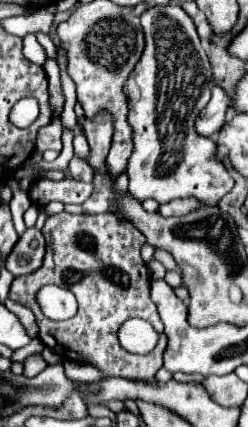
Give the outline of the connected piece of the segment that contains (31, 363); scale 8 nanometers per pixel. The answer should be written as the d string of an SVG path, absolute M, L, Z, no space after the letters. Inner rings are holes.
M32 354L32 356L28 356L28 358L24 360L24 376L32 378L32 376L40 374L46 366L48 366L48 364L46 364L46 360L42 358L42 354Z

